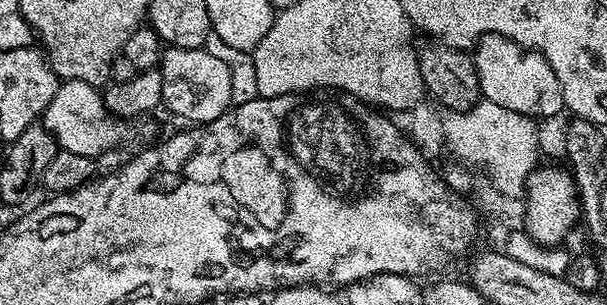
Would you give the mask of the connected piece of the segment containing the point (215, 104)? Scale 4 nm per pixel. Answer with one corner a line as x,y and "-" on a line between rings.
169,48
163,64
163,94
161,103
177,116
200,126
215,122
231,105
231,72
226,62
215,58
204,48

